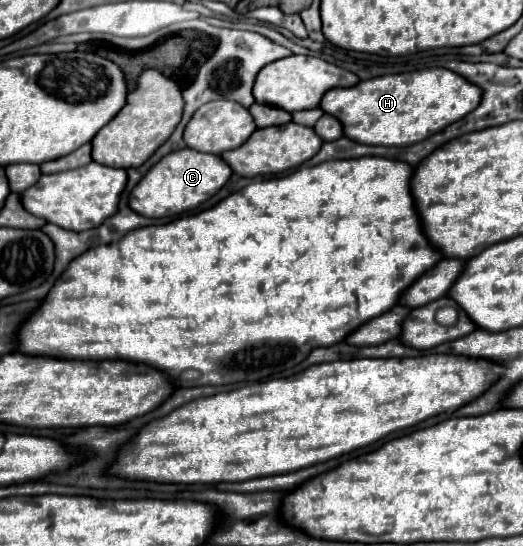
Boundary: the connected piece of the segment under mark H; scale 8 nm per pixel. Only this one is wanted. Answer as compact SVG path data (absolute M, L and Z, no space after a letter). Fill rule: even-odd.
M423 68L363 80L351 88L333 88L325 92L321 110L333 114L343 124L345 136L355 142L373 146L407 146L465 118L465 114L479 106L481 96L483 90L479 86L447 68Z

